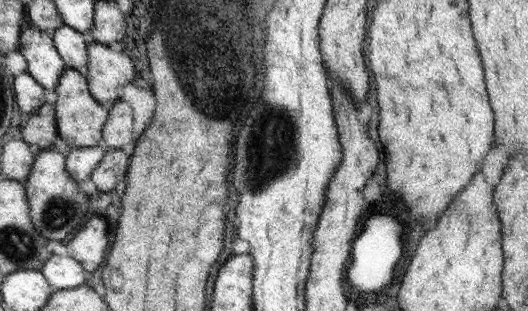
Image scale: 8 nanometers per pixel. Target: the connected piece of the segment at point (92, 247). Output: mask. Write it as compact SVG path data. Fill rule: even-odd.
M91 214L66 247L68 255L79 261L85 271L93 273L109 249L109 223L105 217Z

